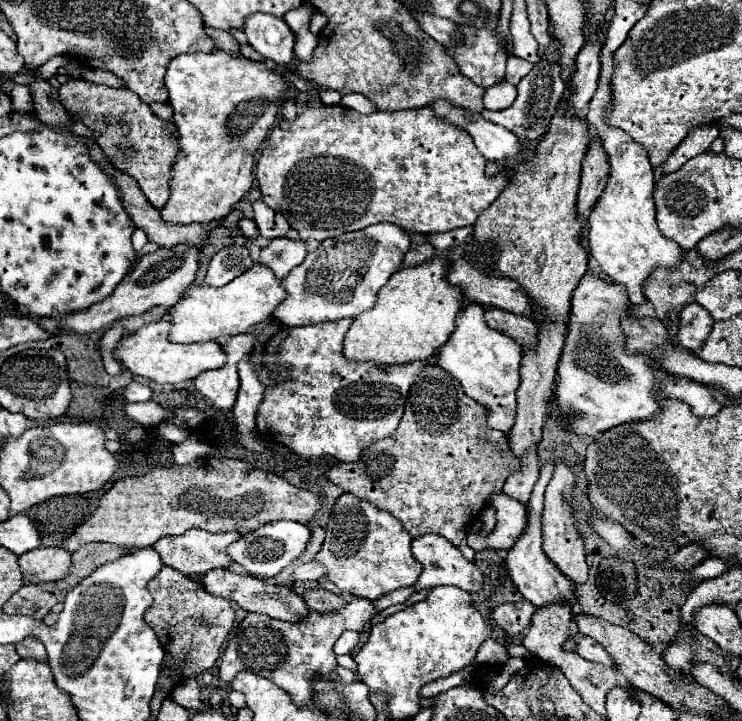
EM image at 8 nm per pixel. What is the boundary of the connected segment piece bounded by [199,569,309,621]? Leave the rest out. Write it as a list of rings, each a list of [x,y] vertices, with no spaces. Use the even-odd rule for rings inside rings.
[[[213,569],[205,575],[201,575],[199,581],[203,583],[203,587],[209,593],[215,593],[217,597],[225,597],[249,613],[265,613],[265,615],[269,615],[273,619],[281,619],[281,621],[299,621],[309,611],[303,597],[299,597],[293,589],[289,589],[285,585],[271,585],[271,583],[265,583],[251,575],[237,575],[229,569]]]

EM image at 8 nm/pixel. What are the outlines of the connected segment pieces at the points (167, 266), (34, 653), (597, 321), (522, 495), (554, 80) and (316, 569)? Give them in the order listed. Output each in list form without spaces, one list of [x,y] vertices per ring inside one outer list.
[[[179,245],[177,249],[157,249],[151,255],[141,257],[135,267],[131,269],[131,273],[127,273],[127,277],[123,277],[123,281],[115,287],[115,293],[111,293],[111,297],[107,297],[107,301],[101,301],[99,305],[91,305],[91,309],[83,311],[83,313],[69,313],[67,317],[49,317],[49,319],[37,319],[39,325],[49,331],[53,337],[59,335],[61,329],[85,335],[85,333],[93,333],[99,329],[107,329],[113,321],[127,317],[127,315],[141,315],[151,307],[165,307],[171,309],[181,293],[189,287],[189,283],[195,279],[197,273],[197,257],[199,257],[199,249],[189,249],[185,245]]]
[[[25,639],[23,643],[17,643],[17,653],[21,655],[21,659],[35,659],[35,661],[47,663],[45,647],[35,639]]]
[[[591,273],[583,275],[571,299],[571,315],[569,315],[567,335],[565,335],[565,349],[561,353],[561,361],[557,367],[557,375],[559,375],[557,391],[549,413],[563,415],[565,419],[571,421],[571,431],[585,433],[585,435],[599,435],[599,433],[605,433],[607,429],[625,425],[629,421],[649,421],[651,417],[661,413],[657,393],[661,393],[663,399],[677,399],[687,403],[693,415],[699,419],[717,415],[721,405],[715,401],[707,385],[691,381],[687,377],[673,377],[669,373],[663,373],[655,369],[643,355],[625,355],[625,339],[619,325],[621,325],[621,319],[629,315],[629,307],[631,303],[627,299],[623,285],[609,285],[599,277],[593,277]]]
[[[529,453],[521,459],[521,469],[513,475],[507,477],[503,493],[509,495],[511,499],[527,505],[529,503],[529,495],[533,491],[533,485],[539,477],[539,463],[537,463],[537,455]]]
[[[541,59],[519,81],[519,85],[517,85],[517,99],[515,99],[515,103],[509,109],[503,109],[503,111],[487,111],[487,109],[483,109],[481,117],[491,121],[491,123],[503,125],[505,129],[509,129],[511,133],[521,137],[521,141],[535,141],[537,137],[545,135],[545,131],[547,131],[545,127],[549,125],[551,117],[555,115],[557,105],[559,105],[559,101],[561,101],[561,97],[565,93],[565,83],[559,77],[559,71],[561,71],[559,63],[549,63],[549,61]]]
[[[311,561],[311,563],[299,565],[293,573],[293,579],[295,581],[317,581],[323,575],[325,575],[325,569],[321,565],[317,565],[315,561]]]

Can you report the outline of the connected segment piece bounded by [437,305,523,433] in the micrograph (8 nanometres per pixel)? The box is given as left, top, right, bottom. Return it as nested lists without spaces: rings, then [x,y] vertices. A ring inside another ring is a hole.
[[[467,305],[467,309],[457,317],[457,327],[449,341],[441,347],[437,363],[463,385],[463,391],[471,399],[487,409],[487,423],[491,429],[509,433],[517,417],[517,385],[521,381],[523,353],[507,335],[487,327],[483,311],[485,309],[481,305]]]

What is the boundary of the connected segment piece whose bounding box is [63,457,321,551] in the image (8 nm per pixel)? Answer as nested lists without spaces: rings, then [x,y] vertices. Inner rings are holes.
[[[209,457],[209,459],[197,459],[187,465],[171,465],[171,467],[155,465],[143,475],[123,477],[115,481],[113,487],[103,495],[97,511],[83,525],[79,525],[79,529],[75,529],[75,533],[67,539],[63,547],[67,551],[77,551],[83,543],[105,541],[105,543],[123,545],[129,549],[141,549],[141,547],[151,547],[161,537],[181,535],[193,527],[207,529],[207,531],[233,531],[235,529],[243,535],[271,521],[309,523],[315,519],[319,509],[321,509],[321,497],[317,493],[295,487],[275,473],[253,469],[245,461]]]

